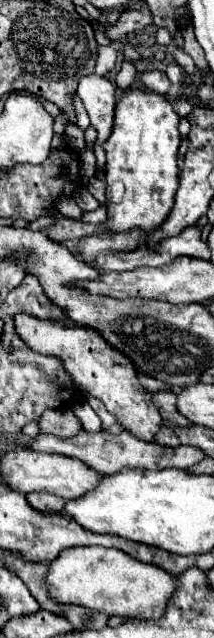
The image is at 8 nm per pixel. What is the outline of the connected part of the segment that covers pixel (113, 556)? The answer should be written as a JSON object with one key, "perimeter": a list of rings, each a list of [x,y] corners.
{"perimeter":[[[85,546],[63,550],[49,564],[43,586],[47,588],[49,598],[59,604],[77,604],[109,616],[119,614],[125,618],[155,620],[165,610],[167,598],[173,594],[175,580],[169,572],[153,564],[133,560],[121,550]]]}

